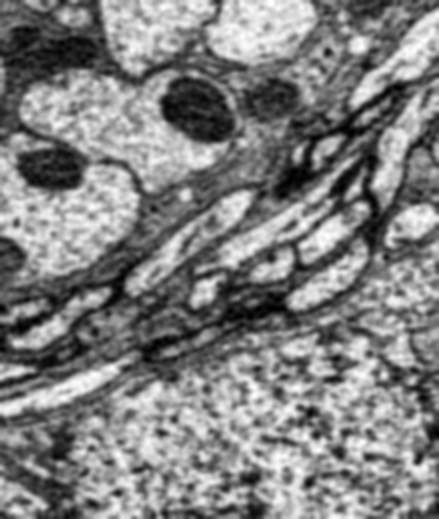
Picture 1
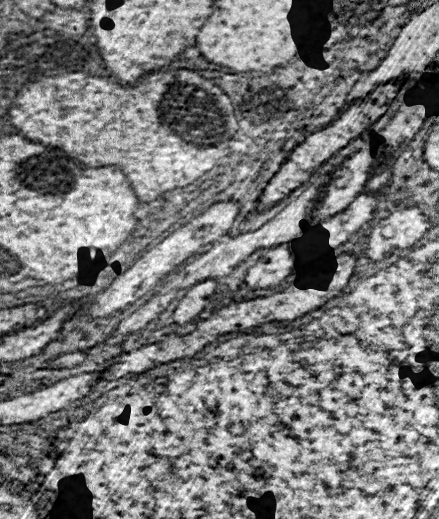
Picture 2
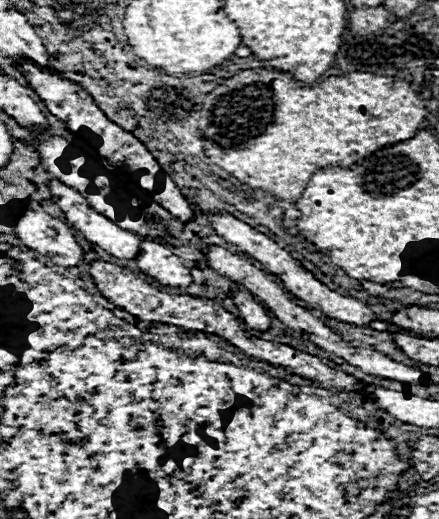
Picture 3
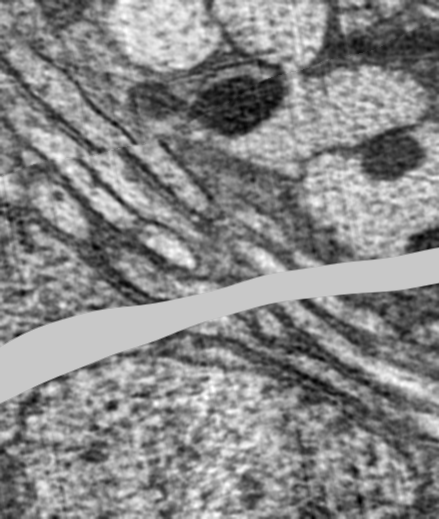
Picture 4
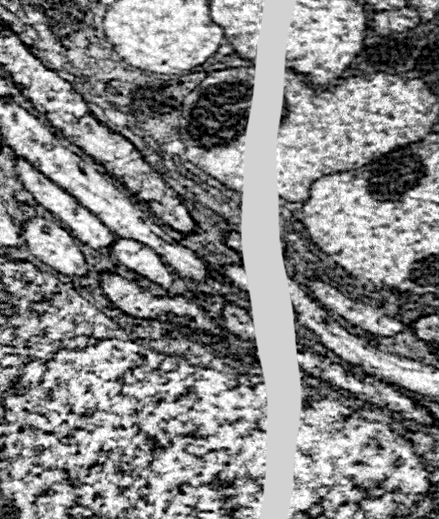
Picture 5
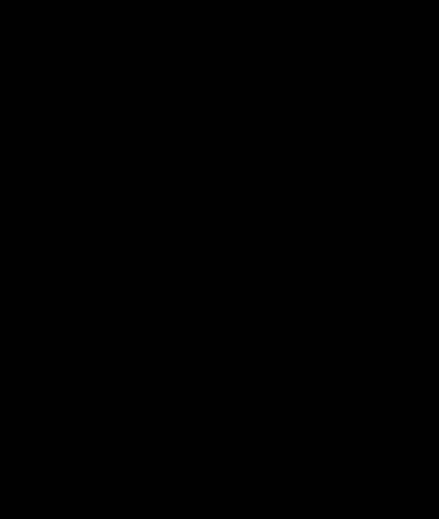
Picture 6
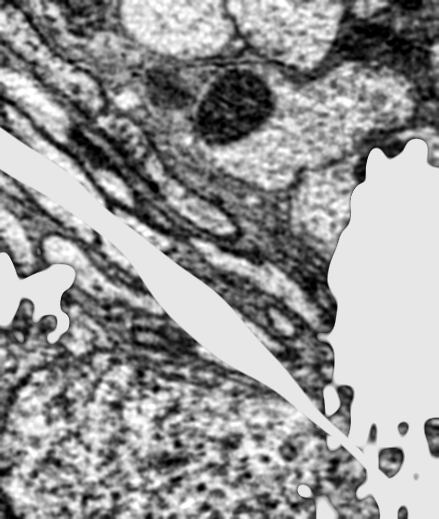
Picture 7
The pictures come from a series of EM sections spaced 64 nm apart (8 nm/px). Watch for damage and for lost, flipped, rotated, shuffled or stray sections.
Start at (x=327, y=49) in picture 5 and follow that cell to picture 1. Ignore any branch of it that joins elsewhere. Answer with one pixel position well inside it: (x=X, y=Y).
(x=140, y=25)

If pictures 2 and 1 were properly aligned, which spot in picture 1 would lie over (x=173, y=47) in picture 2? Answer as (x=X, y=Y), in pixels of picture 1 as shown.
(x=182, y=43)

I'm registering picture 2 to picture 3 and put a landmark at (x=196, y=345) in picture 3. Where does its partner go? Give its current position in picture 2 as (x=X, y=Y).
(x=242, y=345)

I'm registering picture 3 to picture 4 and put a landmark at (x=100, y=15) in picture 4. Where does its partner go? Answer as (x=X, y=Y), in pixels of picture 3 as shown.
(x=114, y=21)

